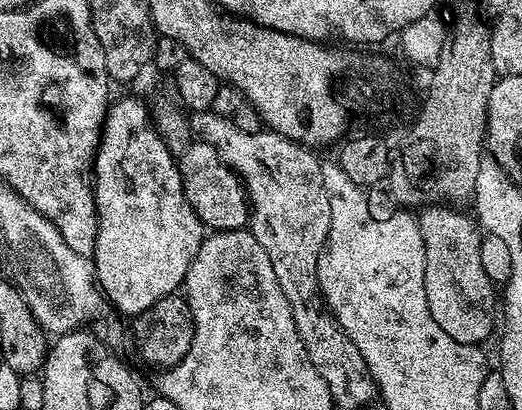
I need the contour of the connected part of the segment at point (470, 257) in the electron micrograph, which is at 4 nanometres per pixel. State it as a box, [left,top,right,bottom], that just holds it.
[418,206,498,346]

